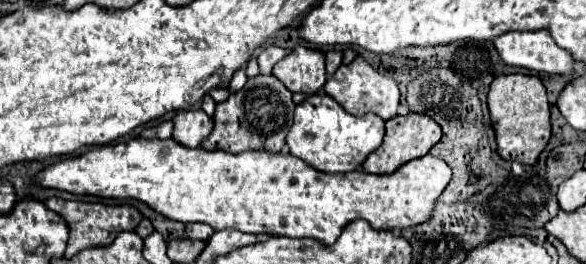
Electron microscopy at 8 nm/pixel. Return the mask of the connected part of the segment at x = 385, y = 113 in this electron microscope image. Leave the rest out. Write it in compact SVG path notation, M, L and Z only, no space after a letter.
M357 56L349 66L341 66L323 86L323 90L337 100L345 112L353 116L363 116L367 112L373 112L381 116L383 120L391 120L397 116L397 106L399 106L399 88L395 80L379 74L375 68L371 68L361 56Z

